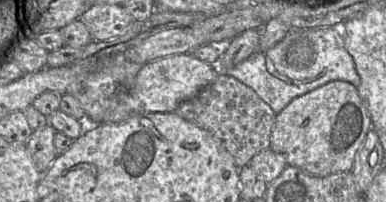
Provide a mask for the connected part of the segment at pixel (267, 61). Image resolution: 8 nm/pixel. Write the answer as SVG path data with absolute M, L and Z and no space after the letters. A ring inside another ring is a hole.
M342 26L290 28L286 36L267 51L257 51L222 72L250 87L275 114L294 98L330 81L346 81L355 87L360 84L354 60L344 45Z

